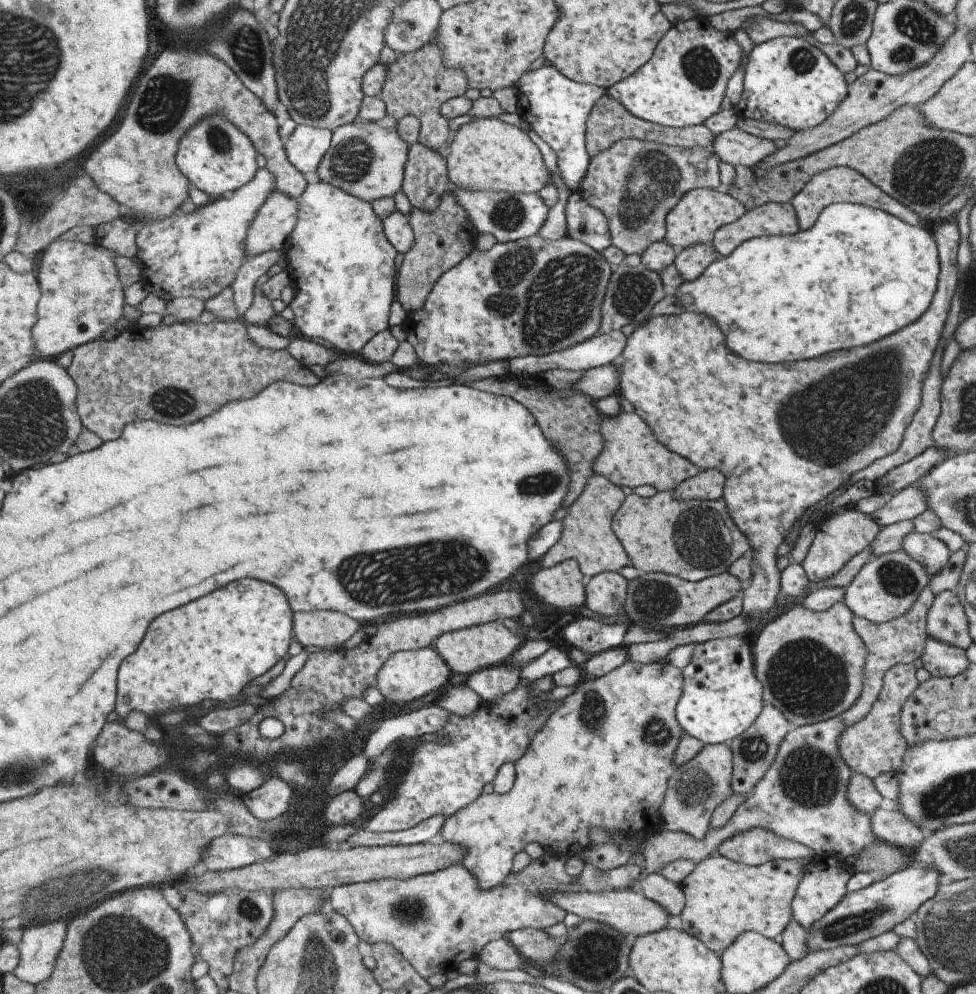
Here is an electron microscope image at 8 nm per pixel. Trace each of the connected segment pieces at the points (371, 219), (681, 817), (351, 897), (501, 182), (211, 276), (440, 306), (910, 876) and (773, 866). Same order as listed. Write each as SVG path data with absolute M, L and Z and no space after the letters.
M317 181L316 183L309 183L306 191L297 198L299 200L300 212L299 220L296 224L295 230L292 232L291 239L288 241L285 252L287 252L290 259L286 268L289 268L292 277L295 278L297 284L296 293L289 306L294 312L294 323L302 332L303 337L310 339L321 338L330 342L334 349L341 354L360 355L364 350L365 345L380 332L389 329L389 312L393 302L397 300L397 280L398 271L396 260L399 252L393 246L393 243L388 239L384 229L384 219L379 218L373 210L373 206L369 201L363 200L350 192L344 191L342 188L334 184L326 183L325 181Z
M703 745L692 759L679 765L668 778L666 801L660 806L663 827L688 833L695 840L703 841L714 808L731 795L731 777L732 754L729 745Z
M462 862L408 879L388 878L341 885L332 889L330 902L331 909L349 919L362 941L371 946L377 943L392 944L423 978L459 970L462 961L477 959L491 941L507 938L513 931L527 927L545 930L563 922L567 916L564 908L545 901L521 882L507 880L491 890L482 889L479 879Z
M477 117L455 134L446 152L452 184L466 189L510 193L540 193L553 182L539 146L525 130L501 117Z
M268 166L259 167L255 178L231 197L211 199L191 214L173 214L167 219L159 219L142 225L137 233L138 246L136 260L141 266L141 282L159 298L165 301L173 298L199 298L203 302L221 294L233 286L246 257L248 232L260 208L264 206L272 192L278 189L277 177Z
M568 234L556 241L550 241L535 235L528 239L519 239L518 241L497 242L486 251L479 251L477 249L477 252L472 252L457 264L456 267L453 267L441 276L428 296L425 306L419 312L407 315L402 326L407 333L406 338L415 347L421 363L435 368L443 364L443 362L451 366L451 368L455 368L455 366L477 366L477 364L487 364L487 362L495 362L495 360L501 359L511 362L513 359L529 355L542 357L543 355L549 355L577 346L599 334L603 318L602 310L604 307L605 291L607 290L611 274L609 264L605 262L605 256L603 256L601 251L580 240L575 240Z
M911 863L884 880L873 881L861 890L845 893L829 912L805 930L808 952L845 945L855 946L857 943L889 931L906 918L913 916L917 908L937 892L940 875L933 865Z
M723 854L716 858L703 858L679 883L684 894L684 907L679 914L682 929L697 937L713 952L723 952L742 932L753 931L768 939L775 939L792 919L790 904L804 870L795 859L769 861L755 866L729 860Z

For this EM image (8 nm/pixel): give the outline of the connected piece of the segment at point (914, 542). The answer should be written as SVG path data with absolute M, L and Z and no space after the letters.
M913 530L902 540L901 549L924 568L928 580L947 564L951 553L943 542L930 534Z

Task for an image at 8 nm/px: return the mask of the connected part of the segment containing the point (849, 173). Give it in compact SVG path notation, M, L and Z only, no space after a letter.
M831 167L814 174L803 185L803 188L792 196L789 202L794 208L799 231L807 230L815 222L821 210L831 203L867 205L889 213L909 226L921 224L918 216L911 212L909 208L899 204L892 196L879 190L874 184L871 184L870 180L867 180L862 174L849 167Z

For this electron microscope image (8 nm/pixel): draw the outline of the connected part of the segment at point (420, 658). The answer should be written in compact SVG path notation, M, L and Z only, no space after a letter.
M433 646L416 651L399 651L392 654L379 671L377 689L389 702L397 705L409 704L419 698L428 700L432 698L432 693L445 688L445 684L449 682L449 667L445 659L433 650Z

